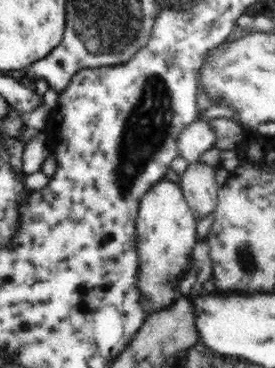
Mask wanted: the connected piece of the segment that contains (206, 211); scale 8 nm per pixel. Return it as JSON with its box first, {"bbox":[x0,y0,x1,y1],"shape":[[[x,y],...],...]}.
{"bbox":[180,161,221,219],"shape":[[[195,161],[188,165],[180,177],[180,186],[186,202],[196,219],[214,213],[221,185],[215,179],[216,166]]]}

